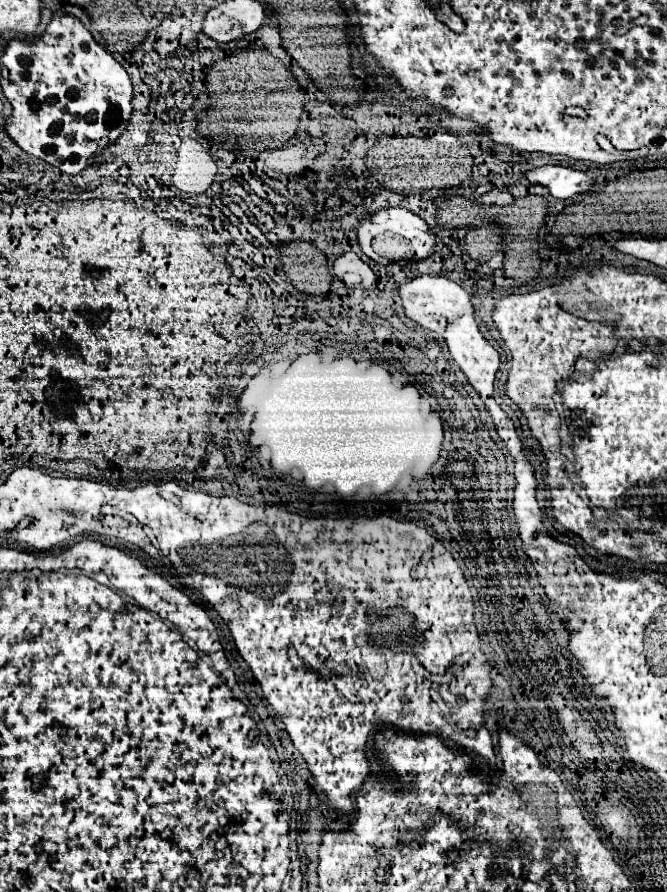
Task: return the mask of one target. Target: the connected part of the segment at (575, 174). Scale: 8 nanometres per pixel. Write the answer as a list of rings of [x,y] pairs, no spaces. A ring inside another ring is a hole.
[[[545,165],[527,173],[531,183],[541,183],[549,187],[549,193],[557,199],[571,199],[579,193],[591,191],[595,181],[585,171],[577,171],[561,165]]]

